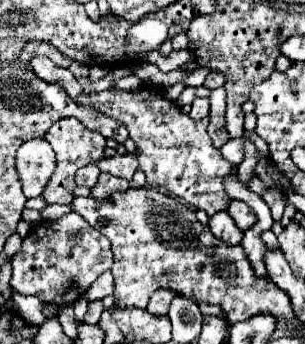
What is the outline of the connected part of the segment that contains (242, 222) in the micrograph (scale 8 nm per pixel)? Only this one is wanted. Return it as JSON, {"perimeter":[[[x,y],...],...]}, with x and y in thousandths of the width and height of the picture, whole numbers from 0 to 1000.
{"perimeter":[[[764,581],[757,599],[751,599],[751,628],[770,640],[777,663],[784,669],[816,669],[836,645],[843,645],[843,622],[803,593],[803,587],[784,587],[784,581]]]}

